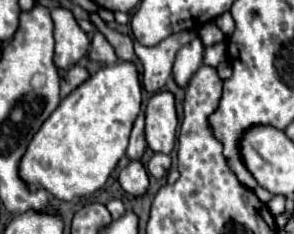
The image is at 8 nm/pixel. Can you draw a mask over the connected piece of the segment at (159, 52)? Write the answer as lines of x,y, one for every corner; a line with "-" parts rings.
186,30
186,32
178,32
170,38
166,38
158,46
142,46
136,42
134,50
136,50
140,62
144,62
142,86
150,94
156,94
166,86
166,80
172,76
172,67
178,48
188,44
192,38
196,38
196,32

